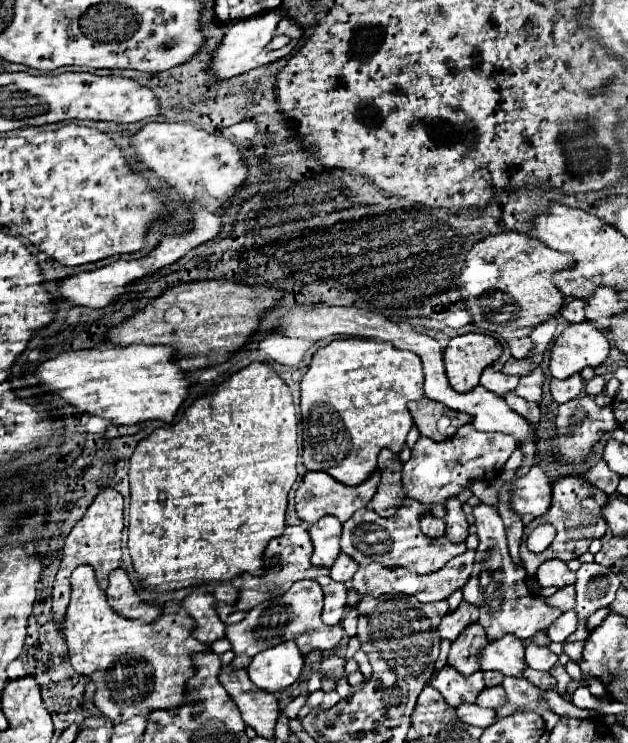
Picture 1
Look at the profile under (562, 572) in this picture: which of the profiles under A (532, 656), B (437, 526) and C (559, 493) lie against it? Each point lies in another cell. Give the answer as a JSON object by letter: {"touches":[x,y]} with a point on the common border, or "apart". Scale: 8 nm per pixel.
{"A":"apart","B":"apart","C":{"touches":[544,561]}}

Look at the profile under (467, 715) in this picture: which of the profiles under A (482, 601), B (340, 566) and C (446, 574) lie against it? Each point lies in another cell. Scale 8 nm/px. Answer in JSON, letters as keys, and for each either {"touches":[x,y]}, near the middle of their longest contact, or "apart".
{"A":"apart","B":"apart","C":"apart"}

